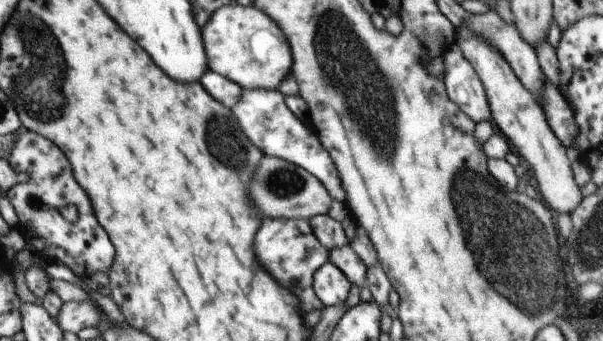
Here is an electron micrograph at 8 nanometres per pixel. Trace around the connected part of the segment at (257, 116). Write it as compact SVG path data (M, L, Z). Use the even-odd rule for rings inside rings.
M264 88L242 89L240 100L230 109L239 119L244 134L264 152L265 156L281 158L311 171L320 182L323 182L327 190L331 191L332 198L336 198L348 209L348 200L344 200L346 192L340 186L338 172L336 168L332 168L328 152L320 146L318 138L306 130L306 125L290 112L290 108L286 106L285 96L280 91L264 90Z

